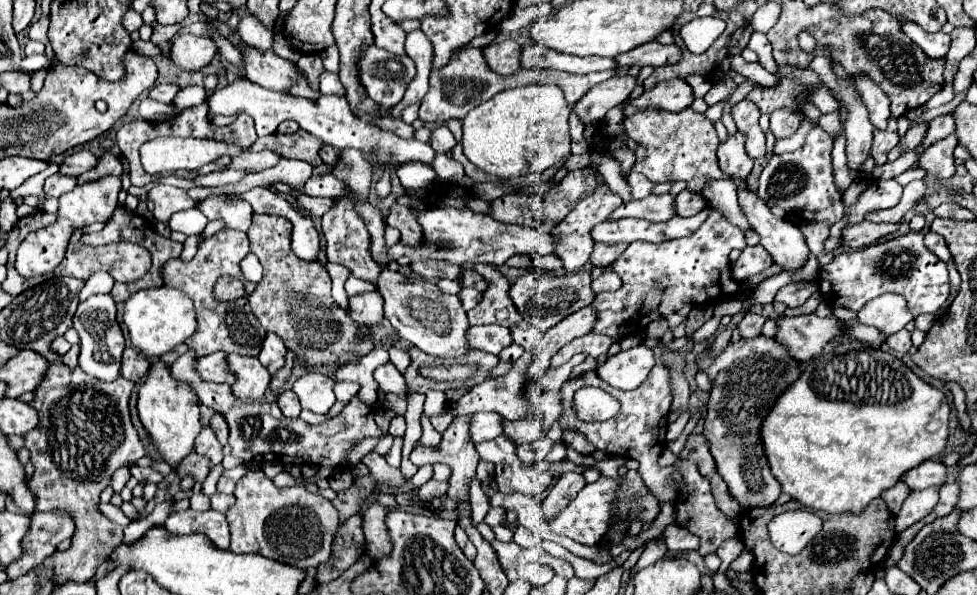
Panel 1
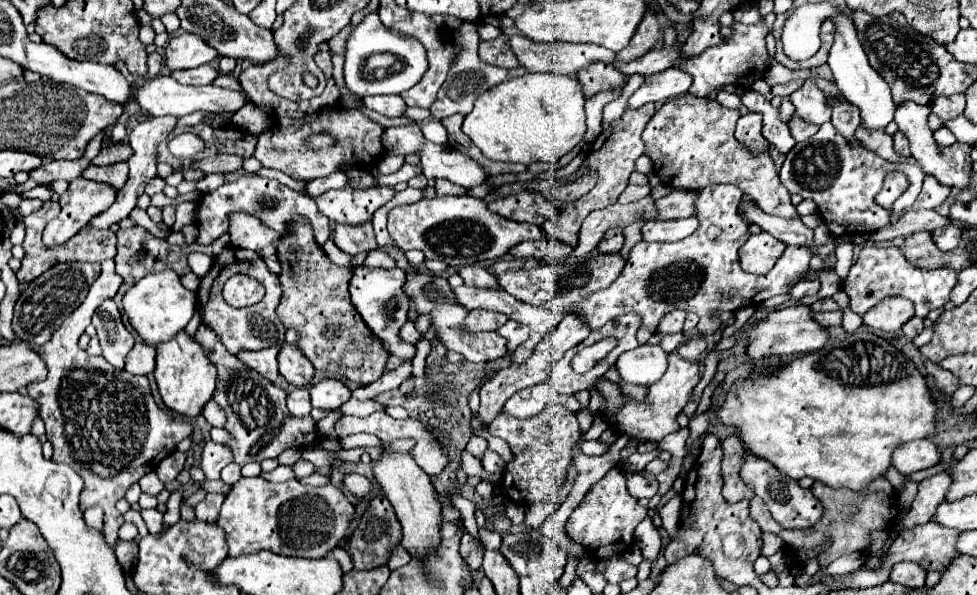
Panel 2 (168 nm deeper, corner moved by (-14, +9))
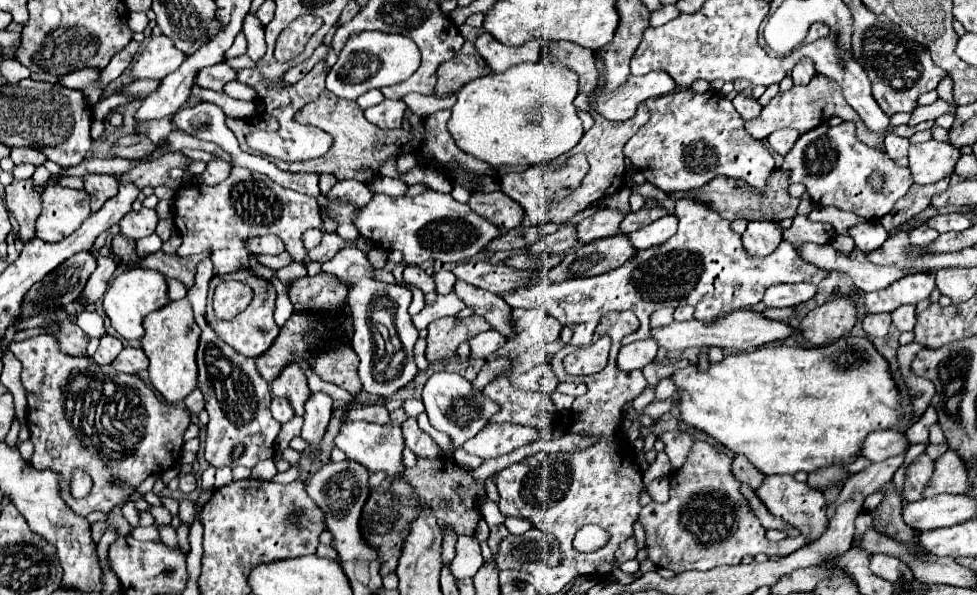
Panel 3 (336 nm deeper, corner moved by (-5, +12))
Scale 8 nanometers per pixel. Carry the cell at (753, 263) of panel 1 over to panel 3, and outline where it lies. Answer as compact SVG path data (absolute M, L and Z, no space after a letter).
M748 222L746 232L742 234L742 244L750 258L766 258L782 242L782 232L776 222Z

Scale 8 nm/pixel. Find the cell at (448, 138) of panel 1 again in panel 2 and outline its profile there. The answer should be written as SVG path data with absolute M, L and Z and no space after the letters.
M437 119L423 121L421 129L423 129L423 135L429 137L429 141L433 141L433 143L447 143L447 129Z

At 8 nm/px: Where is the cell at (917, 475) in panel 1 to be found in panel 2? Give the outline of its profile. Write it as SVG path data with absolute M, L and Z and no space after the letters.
M929 439L899 445L899 449L895 449L891 457L891 465L903 475L933 467L937 463L939 463L939 449Z

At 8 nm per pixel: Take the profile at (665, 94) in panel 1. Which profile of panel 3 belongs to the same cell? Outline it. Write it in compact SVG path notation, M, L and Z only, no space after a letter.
M656 70L644 76L630 76L626 86L614 90L610 98L602 98L602 102L596 102L596 112L602 114L608 120L628 120L636 114L636 108L640 102L664 96L674 90L674 80L670 74Z

